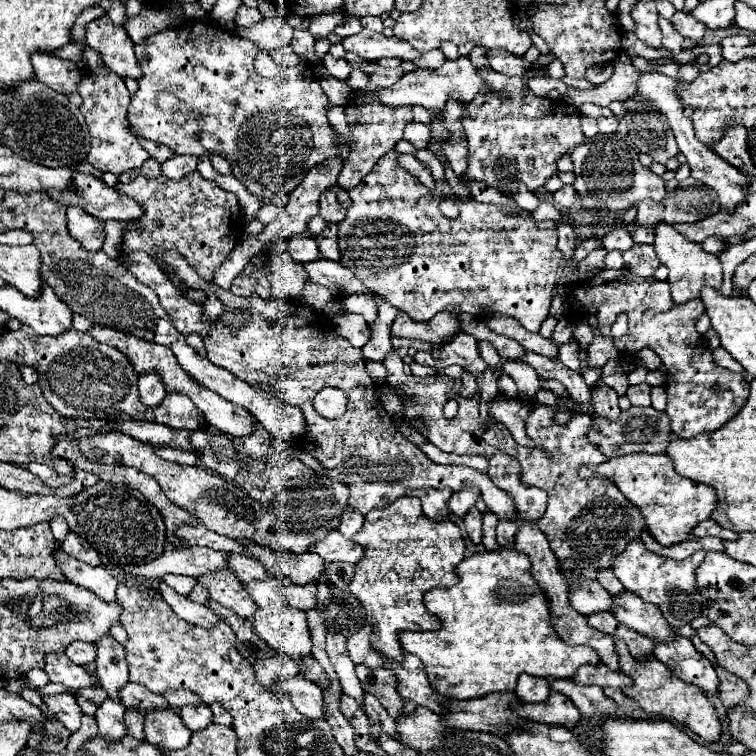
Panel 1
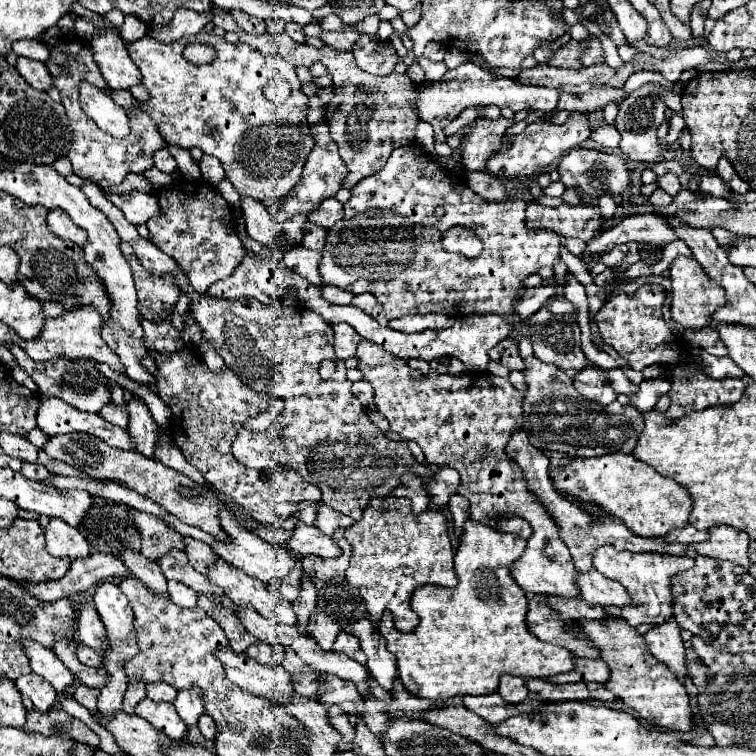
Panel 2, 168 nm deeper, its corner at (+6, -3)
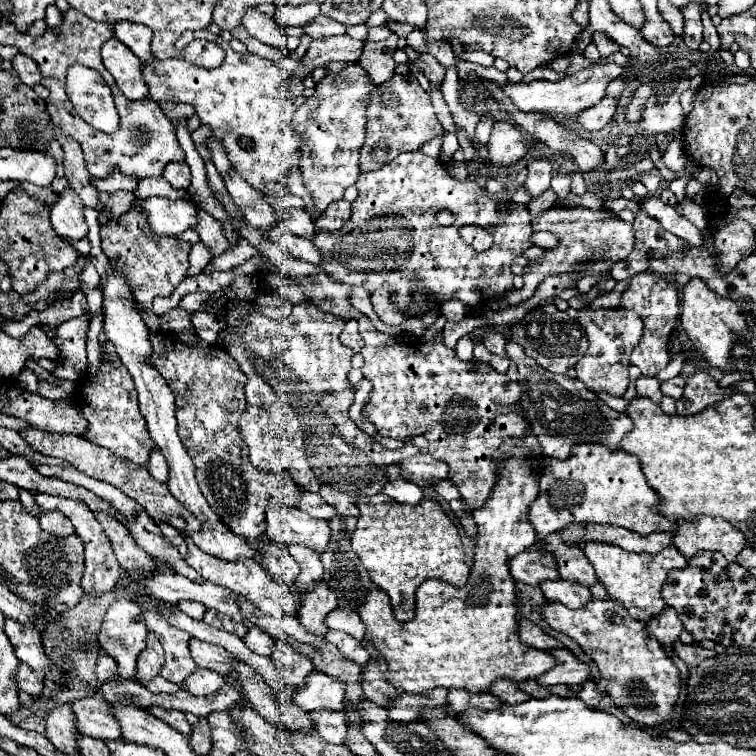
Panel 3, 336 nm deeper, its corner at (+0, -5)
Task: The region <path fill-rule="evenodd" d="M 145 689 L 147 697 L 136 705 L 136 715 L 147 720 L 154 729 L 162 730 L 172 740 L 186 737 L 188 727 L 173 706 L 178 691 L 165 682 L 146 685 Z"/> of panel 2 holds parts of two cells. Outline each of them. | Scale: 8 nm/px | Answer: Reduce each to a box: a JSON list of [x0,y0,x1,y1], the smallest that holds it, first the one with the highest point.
[[145,682,178,703],[135,697,188,740]]

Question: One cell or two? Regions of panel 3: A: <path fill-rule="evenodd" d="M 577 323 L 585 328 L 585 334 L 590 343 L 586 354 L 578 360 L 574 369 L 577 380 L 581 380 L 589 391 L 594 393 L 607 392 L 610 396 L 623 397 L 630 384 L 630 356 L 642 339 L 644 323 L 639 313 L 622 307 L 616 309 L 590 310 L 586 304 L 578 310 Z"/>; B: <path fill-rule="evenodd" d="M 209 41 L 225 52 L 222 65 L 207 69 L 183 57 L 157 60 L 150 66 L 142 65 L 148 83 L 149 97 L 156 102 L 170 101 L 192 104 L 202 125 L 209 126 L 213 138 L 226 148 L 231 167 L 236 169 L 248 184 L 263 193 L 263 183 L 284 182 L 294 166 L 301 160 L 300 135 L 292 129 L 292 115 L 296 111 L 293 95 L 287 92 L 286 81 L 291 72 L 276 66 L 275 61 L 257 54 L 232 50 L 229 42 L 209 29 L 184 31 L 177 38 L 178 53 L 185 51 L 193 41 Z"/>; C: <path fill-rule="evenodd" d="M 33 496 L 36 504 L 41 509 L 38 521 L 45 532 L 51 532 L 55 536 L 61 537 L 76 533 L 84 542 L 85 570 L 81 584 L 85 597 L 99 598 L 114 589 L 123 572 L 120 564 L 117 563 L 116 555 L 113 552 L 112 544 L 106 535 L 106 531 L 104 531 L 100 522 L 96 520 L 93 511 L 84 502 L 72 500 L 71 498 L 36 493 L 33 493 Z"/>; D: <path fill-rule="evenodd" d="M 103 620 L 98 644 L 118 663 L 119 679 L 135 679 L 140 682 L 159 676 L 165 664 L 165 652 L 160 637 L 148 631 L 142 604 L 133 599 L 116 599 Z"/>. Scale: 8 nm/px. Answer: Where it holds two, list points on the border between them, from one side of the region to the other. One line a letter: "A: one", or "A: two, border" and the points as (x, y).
A: one
B: one
C: two, border (41, 510), (59, 510), (72, 524), (75, 532)
D: two, border (148, 631), (146, 633), (146, 645), (137, 656), (135, 678)

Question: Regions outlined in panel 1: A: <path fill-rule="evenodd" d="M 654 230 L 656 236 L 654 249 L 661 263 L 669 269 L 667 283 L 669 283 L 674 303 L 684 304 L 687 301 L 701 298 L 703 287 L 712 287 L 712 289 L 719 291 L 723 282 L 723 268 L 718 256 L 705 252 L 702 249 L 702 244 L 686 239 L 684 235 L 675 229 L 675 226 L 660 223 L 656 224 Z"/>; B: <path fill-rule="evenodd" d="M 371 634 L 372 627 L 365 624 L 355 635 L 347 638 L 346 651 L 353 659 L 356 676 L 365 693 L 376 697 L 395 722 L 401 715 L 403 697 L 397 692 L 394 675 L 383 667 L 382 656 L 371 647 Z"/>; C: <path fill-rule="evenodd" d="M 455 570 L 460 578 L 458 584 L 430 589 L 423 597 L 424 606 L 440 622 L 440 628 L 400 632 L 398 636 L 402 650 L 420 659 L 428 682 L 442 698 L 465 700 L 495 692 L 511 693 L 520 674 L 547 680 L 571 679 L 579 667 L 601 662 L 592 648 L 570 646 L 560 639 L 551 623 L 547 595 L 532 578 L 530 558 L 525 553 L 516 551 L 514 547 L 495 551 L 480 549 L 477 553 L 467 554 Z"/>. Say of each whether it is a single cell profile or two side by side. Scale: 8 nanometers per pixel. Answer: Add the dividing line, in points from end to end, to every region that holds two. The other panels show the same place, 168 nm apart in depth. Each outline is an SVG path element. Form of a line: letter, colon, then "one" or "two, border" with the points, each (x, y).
A: one
B: two, border (355, 665), (360, 663), (371, 667), (382, 666)
C: one

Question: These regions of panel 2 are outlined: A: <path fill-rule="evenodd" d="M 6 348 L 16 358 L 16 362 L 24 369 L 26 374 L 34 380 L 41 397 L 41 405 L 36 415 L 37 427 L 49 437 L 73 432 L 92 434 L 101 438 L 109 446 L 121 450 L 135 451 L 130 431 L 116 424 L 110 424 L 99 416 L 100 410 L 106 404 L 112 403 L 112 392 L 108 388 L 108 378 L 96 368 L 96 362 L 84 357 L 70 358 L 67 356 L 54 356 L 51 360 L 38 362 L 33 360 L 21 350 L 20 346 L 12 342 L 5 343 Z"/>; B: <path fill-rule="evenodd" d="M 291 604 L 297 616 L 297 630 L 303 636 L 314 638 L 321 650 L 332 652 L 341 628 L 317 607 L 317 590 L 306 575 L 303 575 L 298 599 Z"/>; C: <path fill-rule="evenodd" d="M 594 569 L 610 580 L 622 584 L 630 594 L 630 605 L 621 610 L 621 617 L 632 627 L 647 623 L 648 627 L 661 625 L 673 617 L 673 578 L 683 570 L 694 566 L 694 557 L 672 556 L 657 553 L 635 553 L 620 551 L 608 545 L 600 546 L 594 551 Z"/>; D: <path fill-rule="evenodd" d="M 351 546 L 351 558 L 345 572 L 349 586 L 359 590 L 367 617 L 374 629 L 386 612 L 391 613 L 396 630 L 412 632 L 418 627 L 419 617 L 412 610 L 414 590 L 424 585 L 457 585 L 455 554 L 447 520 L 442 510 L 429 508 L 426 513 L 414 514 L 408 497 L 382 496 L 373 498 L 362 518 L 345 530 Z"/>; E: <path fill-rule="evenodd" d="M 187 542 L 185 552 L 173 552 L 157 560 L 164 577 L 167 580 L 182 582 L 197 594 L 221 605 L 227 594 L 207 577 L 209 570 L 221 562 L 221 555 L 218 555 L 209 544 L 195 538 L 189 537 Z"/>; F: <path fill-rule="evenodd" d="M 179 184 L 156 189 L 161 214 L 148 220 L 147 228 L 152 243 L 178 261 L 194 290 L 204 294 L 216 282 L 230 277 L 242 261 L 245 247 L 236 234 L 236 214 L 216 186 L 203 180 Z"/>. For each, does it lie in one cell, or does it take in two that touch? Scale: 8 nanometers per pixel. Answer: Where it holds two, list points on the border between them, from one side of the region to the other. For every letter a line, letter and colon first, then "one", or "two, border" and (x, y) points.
A: two, border (41, 397), (57, 397), (76, 409), (97, 414)
B: two, border (317, 608), (309, 615), (307, 622), (306, 629), (310, 636)
C: one
D: one
E: two, border (185, 552), (189, 562), (198, 571), (206, 575)
F: one

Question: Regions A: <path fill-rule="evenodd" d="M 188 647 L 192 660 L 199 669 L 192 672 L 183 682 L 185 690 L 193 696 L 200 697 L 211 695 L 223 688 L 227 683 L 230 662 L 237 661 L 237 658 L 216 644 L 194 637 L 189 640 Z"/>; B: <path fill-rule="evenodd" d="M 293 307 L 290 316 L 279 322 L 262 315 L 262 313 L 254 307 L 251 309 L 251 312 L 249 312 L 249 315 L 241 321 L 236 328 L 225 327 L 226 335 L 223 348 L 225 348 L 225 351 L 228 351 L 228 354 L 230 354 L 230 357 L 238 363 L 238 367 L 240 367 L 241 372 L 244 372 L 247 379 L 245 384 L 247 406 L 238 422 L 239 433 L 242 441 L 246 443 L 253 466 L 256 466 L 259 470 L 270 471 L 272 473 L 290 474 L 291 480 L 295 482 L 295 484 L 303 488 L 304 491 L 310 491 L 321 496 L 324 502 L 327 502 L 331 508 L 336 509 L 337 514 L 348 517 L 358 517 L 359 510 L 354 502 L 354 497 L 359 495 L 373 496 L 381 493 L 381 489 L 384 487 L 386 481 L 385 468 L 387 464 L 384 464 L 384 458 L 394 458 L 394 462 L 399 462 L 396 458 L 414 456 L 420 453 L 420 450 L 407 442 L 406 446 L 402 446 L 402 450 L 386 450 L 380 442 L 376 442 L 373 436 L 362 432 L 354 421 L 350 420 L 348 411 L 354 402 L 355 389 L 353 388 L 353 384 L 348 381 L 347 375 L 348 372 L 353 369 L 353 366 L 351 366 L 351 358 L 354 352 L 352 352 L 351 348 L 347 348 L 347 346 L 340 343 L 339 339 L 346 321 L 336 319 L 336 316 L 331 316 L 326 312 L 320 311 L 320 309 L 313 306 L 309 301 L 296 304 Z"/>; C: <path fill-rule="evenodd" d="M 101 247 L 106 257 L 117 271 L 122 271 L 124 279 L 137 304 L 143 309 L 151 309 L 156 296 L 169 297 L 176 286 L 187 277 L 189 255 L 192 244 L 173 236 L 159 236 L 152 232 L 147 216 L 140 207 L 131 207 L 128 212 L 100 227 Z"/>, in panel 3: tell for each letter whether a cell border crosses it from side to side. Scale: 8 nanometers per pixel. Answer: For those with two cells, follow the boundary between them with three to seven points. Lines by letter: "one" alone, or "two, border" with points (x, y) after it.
A: two, border (199, 669), (212, 669), (226, 676)
B: one
C: one

